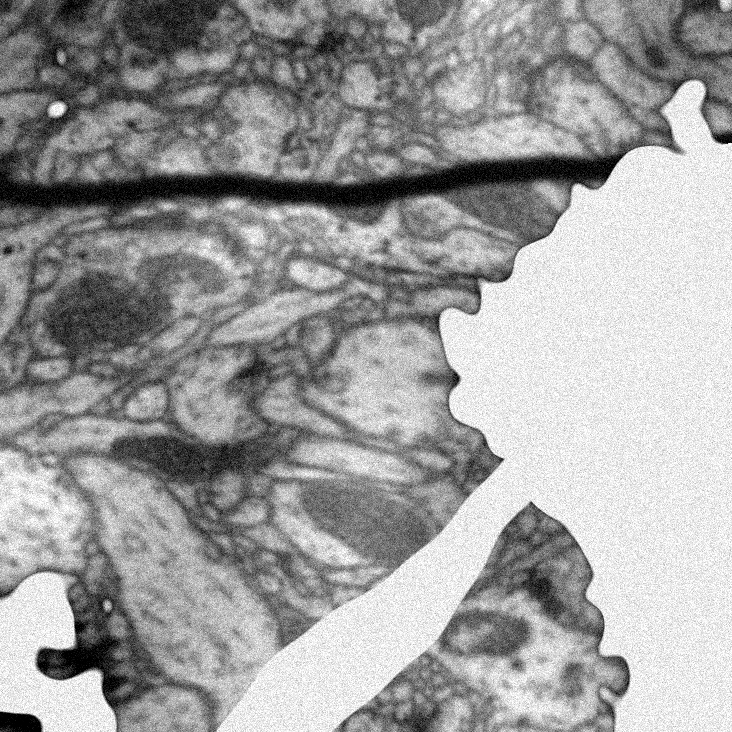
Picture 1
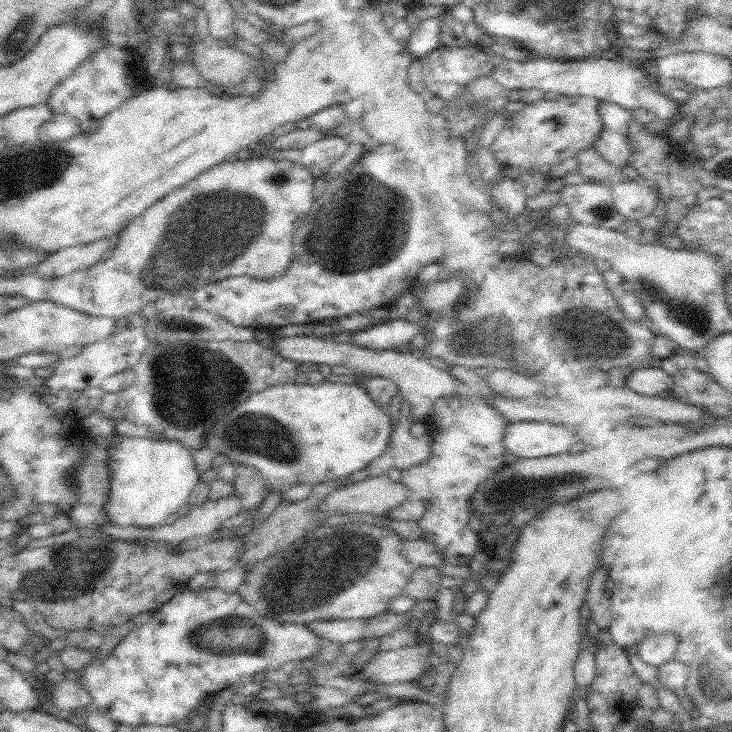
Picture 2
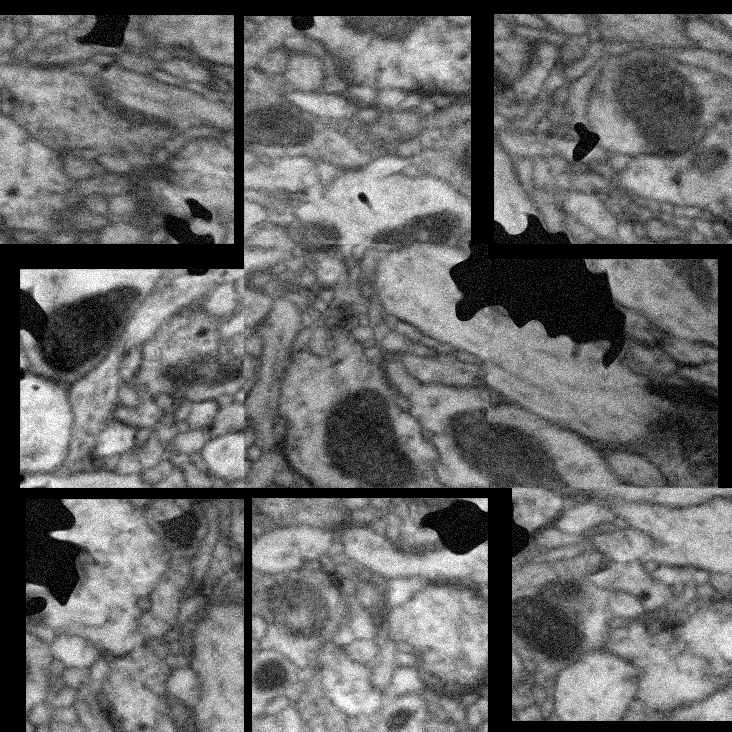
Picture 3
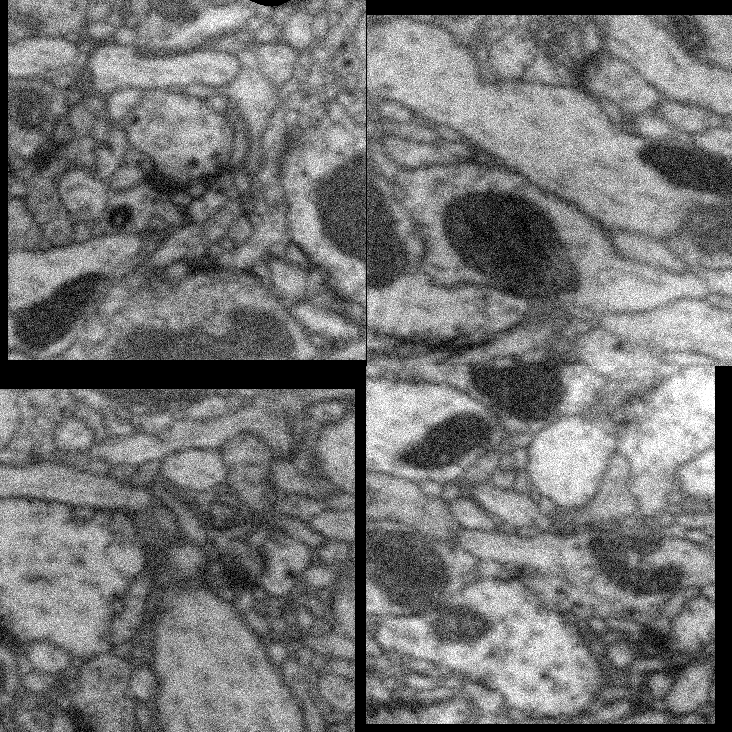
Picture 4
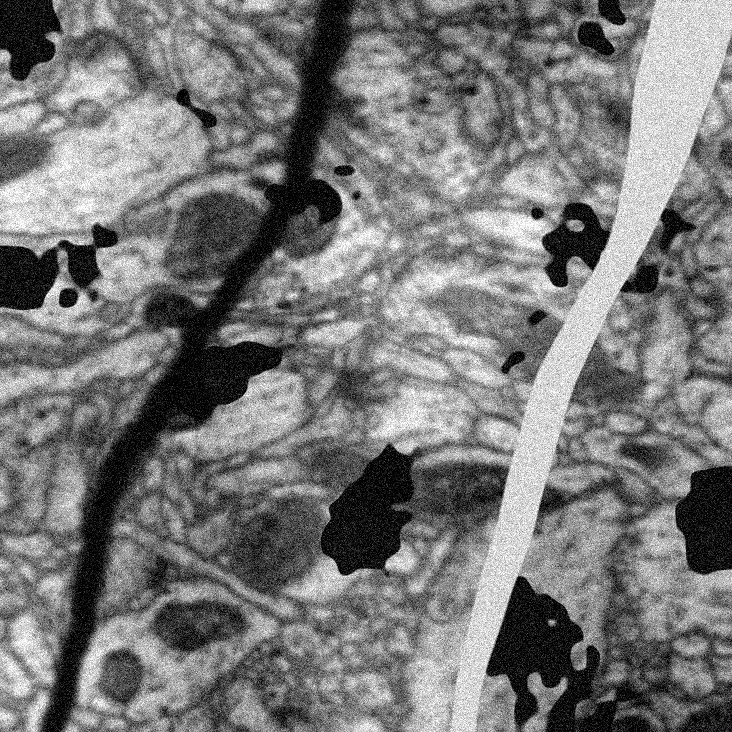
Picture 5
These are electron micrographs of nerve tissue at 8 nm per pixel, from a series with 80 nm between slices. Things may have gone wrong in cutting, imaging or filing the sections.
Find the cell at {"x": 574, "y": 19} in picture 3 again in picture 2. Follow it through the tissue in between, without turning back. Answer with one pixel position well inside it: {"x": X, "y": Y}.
{"x": 377, "y": 495}

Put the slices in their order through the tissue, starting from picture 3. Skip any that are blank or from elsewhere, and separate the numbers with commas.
3, 4, 2, 1, 5

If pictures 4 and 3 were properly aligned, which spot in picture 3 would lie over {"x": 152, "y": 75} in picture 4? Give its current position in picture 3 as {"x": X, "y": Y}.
{"x": 420, "y": 567}

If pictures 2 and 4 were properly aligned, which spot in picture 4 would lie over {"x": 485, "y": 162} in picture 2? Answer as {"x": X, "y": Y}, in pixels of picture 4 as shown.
{"x": 236, "y": 160}

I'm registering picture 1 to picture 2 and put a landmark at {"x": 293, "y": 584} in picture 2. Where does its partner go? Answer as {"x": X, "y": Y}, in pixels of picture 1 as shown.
{"x": 396, "y": 539}

